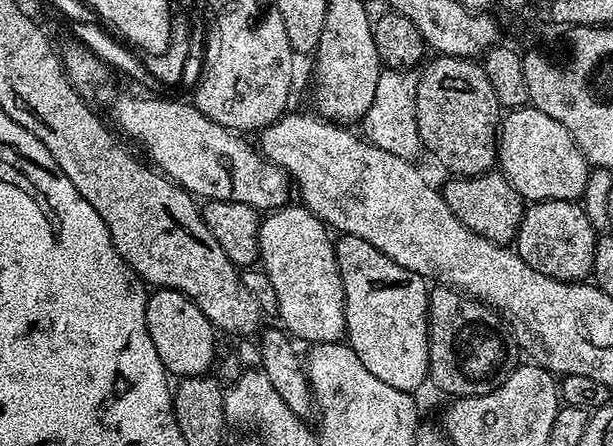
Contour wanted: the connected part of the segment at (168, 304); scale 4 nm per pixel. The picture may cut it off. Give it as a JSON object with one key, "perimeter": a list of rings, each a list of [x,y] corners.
{"perimeter":[[[155,288],[146,298],[146,326],[148,335],[152,335],[152,347],[156,347],[156,355],[160,355],[160,363],[164,363],[167,374],[181,379],[211,372],[216,361],[216,330],[188,295],[175,289]]]}

